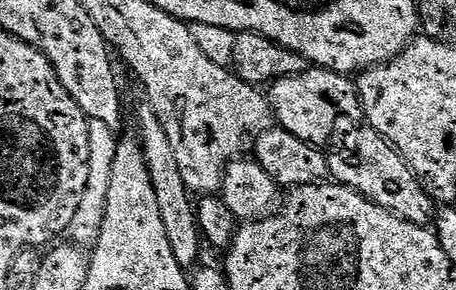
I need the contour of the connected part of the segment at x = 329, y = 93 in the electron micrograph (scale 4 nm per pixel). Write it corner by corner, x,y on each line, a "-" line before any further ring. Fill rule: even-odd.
307,67
304,73
276,80
269,86
266,96
277,124
319,149
329,144
336,121
341,118
356,121
363,116
357,84
347,75
322,67

